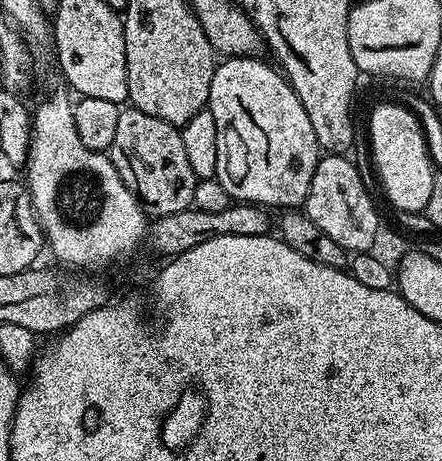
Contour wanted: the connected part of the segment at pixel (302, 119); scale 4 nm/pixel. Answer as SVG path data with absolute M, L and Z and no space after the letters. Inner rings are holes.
M255 55L224 58L214 70L207 107L214 114L214 123L218 126L215 180L224 187L226 194L232 196L233 201L259 204L272 210L296 210L308 196L310 178L314 178L322 149L314 138L314 126L310 126L310 118L283 71L256 59L260 58Z

